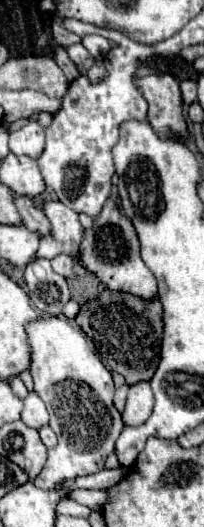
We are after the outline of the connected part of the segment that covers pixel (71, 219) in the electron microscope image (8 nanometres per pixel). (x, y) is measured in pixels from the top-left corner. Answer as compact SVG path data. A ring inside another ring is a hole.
M46 202L44 212L50 220L50 234L40 240L38 258L52 260L58 254L66 254L74 260L80 258L80 244L84 240L84 228L78 214L66 208L62 202Z

